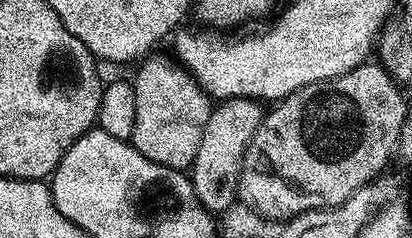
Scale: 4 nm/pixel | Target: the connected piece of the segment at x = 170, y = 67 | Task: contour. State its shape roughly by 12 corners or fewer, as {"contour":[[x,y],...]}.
{"contour":[[147,57],[132,144],[189,171],[212,109],[185,65]]}

